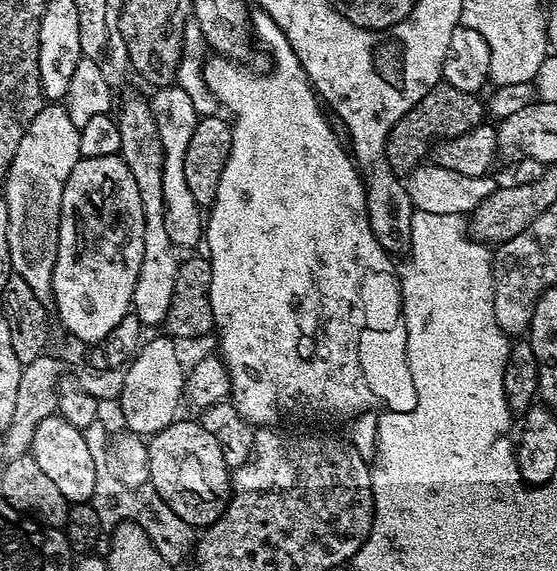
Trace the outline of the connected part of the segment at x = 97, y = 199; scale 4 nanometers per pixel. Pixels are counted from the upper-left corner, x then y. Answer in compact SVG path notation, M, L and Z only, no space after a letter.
M121 155L116 156L82 156L72 166L72 174L68 174L68 182L64 186L62 195L62 209L58 223L58 249L56 262L52 274L52 308L58 311L56 320L63 324L78 340L83 340L86 346L101 345L106 337L113 335L119 327L118 323L125 318L126 312L131 311L136 290L136 278L140 274L140 258L144 258L144 206L140 202L140 190L136 190L136 178L132 178L132 170L122 160Z

